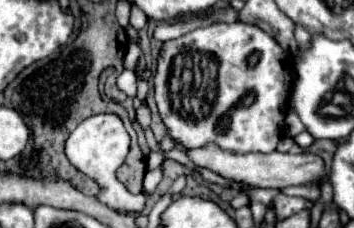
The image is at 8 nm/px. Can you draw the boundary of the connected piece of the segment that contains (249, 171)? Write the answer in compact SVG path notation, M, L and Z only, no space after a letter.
M175 143L175 149L181 149L187 153L187 157L199 165L205 167L225 179L237 181L237 183L245 183L245 185L253 185L253 187L275 187L275 189L285 189L289 185L305 185L305 183L325 183L327 181L327 173L325 173L325 165L321 161L321 157L311 155L311 153L247 153L247 155L239 155L239 153L231 153L231 151L223 151L221 147L215 147L213 143L209 143L207 147L197 147L195 151L187 151L187 147L183 147L181 143Z

